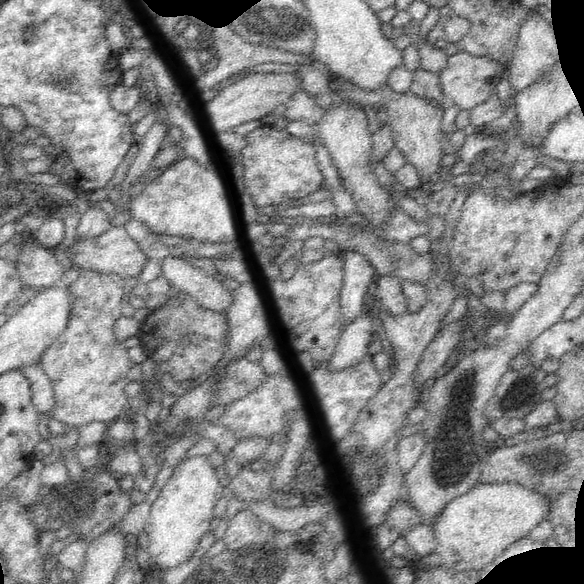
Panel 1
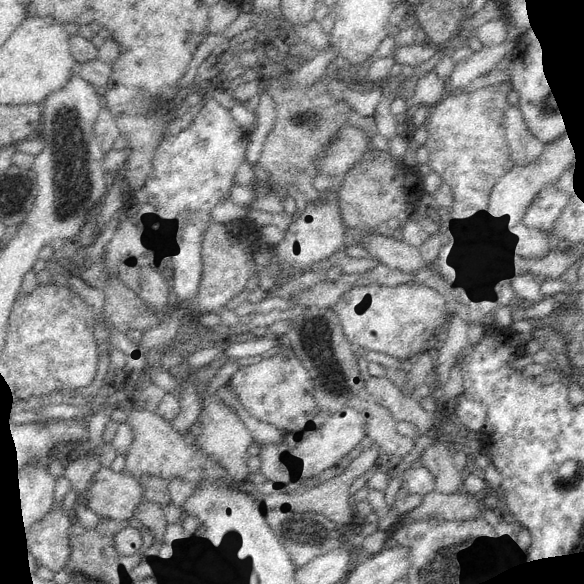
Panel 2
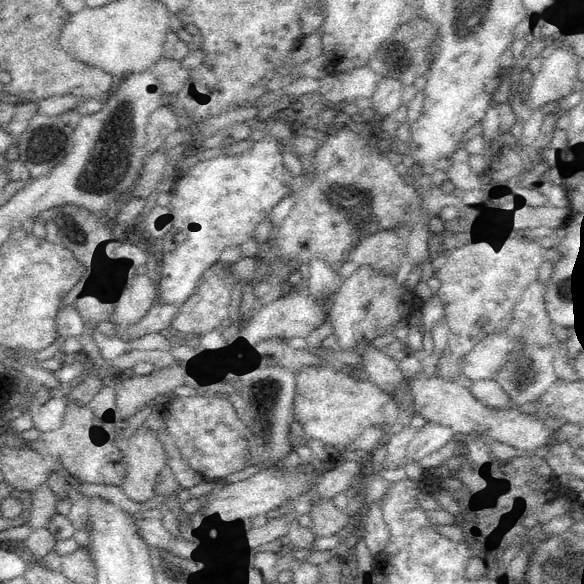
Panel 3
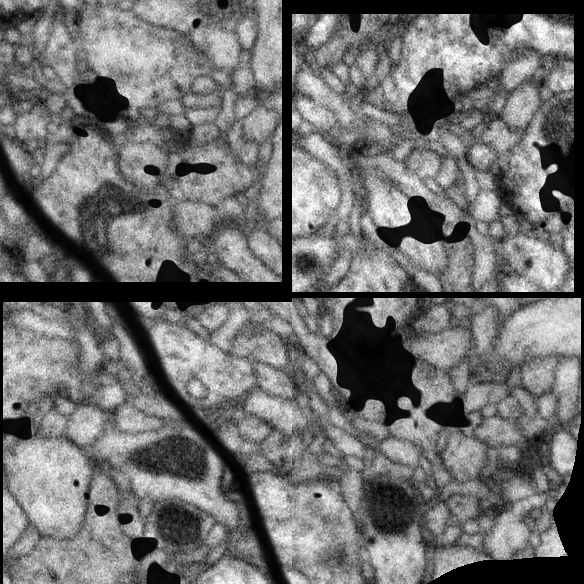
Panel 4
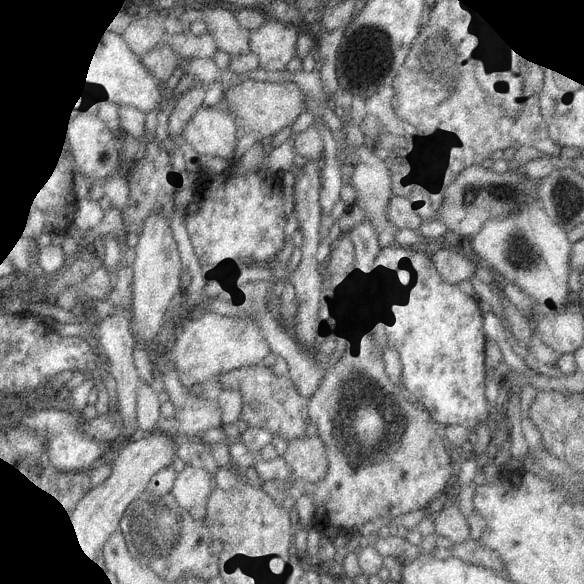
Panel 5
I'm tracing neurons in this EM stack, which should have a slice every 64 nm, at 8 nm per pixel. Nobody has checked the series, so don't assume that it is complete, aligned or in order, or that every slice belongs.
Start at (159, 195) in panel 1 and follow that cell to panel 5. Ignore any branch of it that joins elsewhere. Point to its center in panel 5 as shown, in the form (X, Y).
(205, 345)

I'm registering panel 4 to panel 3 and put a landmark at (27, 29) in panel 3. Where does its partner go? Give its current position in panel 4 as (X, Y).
(69, 579)

